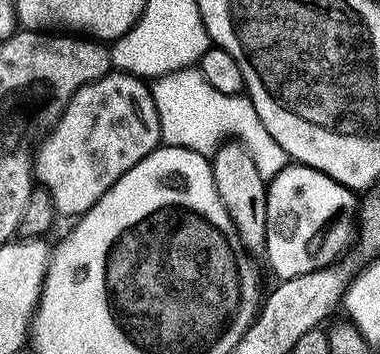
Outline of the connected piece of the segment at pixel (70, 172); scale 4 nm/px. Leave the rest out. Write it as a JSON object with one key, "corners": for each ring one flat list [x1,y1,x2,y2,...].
{"corners":[[112,72,81,87,69,100,59,123,34,151,33,178,49,192,56,215,81,216,160,142,152,87,134,74]]}

